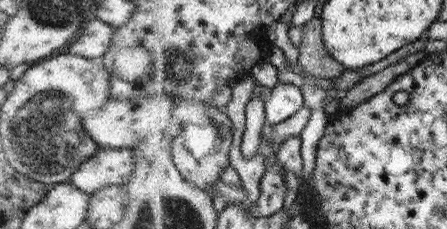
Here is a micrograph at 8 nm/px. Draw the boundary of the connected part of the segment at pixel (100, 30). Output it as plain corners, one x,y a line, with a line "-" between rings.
98,17
83,28
80,37
71,43
68,52
88,58
102,57
110,45
115,28

